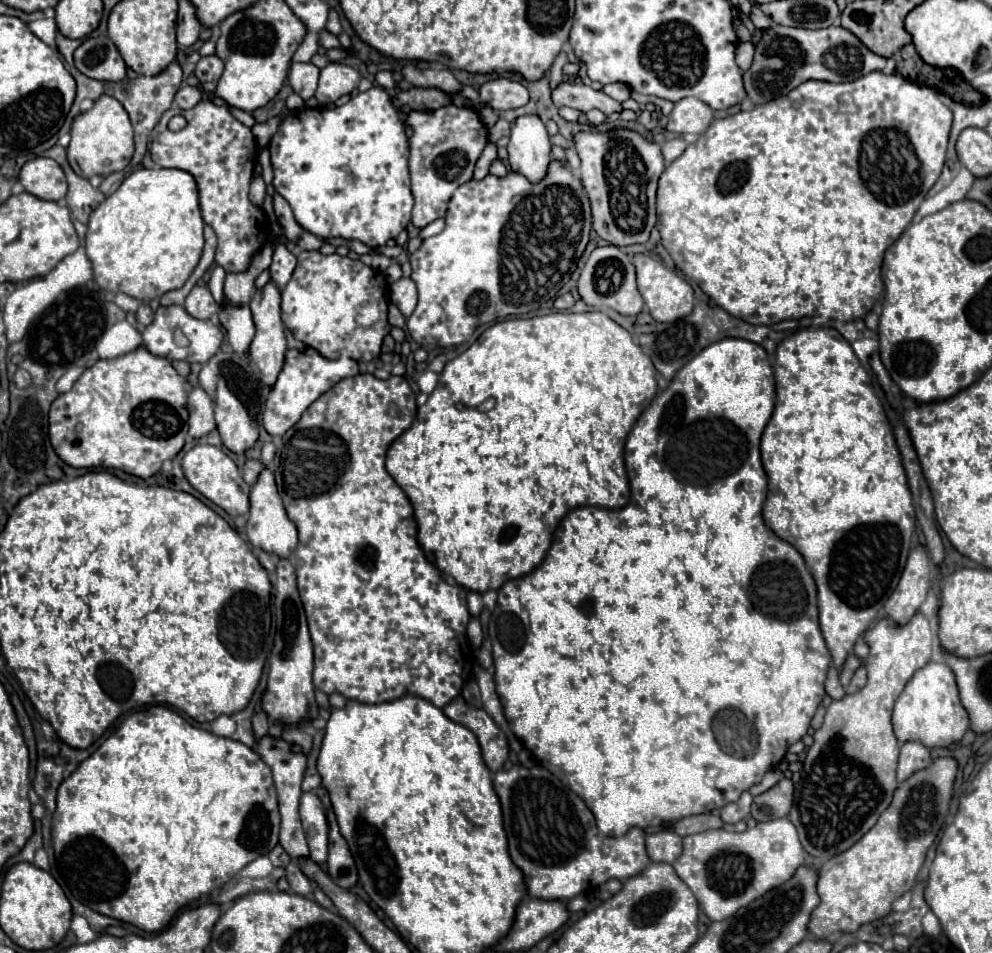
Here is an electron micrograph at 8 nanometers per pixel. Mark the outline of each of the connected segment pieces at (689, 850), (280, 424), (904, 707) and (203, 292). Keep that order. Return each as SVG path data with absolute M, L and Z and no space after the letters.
M788 817L758 823L742 833L724 829L710 829L704 833L684 837L684 851L674 861L674 871L690 887L698 899L700 909L712 919L720 921L734 915L754 899L762 897L772 887L788 881L796 867L804 865L806 853L800 845L798 831Z
M288 349L284 365L276 383L268 389L266 409L264 409L264 429L270 435L284 435L292 425L298 423L302 413L312 405L320 395L334 387L340 379L358 375L358 363L354 359L326 359L316 349Z
M930 661L912 675L894 705L892 725L900 743L916 739L926 747L948 747L964 737L966 729L970 727L970 719L960 703L954 673L946 663Z
M196 285L186 301L184 301L184 309L190 313L190 315L196 315L196 319L210 319L214 313L218 313L218 303L214 301L212 293L208 287L204 285Z

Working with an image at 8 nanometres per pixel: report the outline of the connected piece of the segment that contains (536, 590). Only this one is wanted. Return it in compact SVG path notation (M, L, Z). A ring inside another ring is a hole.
M722 339L718 343L708 345L704 351L700 351L700 355L696 355L690 363L686 363L680 373L676 375L674 385L668 389L664 389L660 393L660 401L658 395L654 397L654 401L644 409L644 413L638 417L636 425L632 427L628 441L626 441L626 449L624 449L624 461L626 461L626 471L628 471L628 479L630 479L630 503L622 509L604 509L604 507L576 507L572 511L568 511L568 515L558 523L554 535L552 535L552 545L544 557L544 561L530 571L524 577L518 579L510 579L506 581L500 589L498 589L498 601L496 607L492 611L490 617L490 625L488 625L488 637L492 641L492 655L494 655L494 681L496 681L496 693L500 697L502 709L504 709L504 717L512 729L512 733L516 735L516 739L530 751L535 757L537 763L542 764L548 771L552 771L552 775L556 775L566 787L570 787L576 795L580 795L584 799L584 803L588 805L588 809L594 813L596 817L596 827L602 835L610 835L610 837L620 837L624 835L630 827L658 827L664 823L672 823L690 815L700 815L700 813L710 813L712 809L722 809L728 803L734 803L742 791L750 789L752 785L760 783L760 779L764 777L764 773L772 767L776 767L790 745L794 745L798 739L802 739L808 733L810 721L818 709L818 705L822 703L826 691L824 691L824 681L826 681L826 673L828 673L828 665L830 665L830 651L824 643L820 625L818 625L818 599L816 599L816 583L804 563L804 557L784 539L780 539L774 531L770 531L764 521L762 521L762 505L766 499L766 473L762 469L762 461L760 461L760 437L762 431L772 415L774 409L774 373L772 367L768 363L768 355L764 351L764 347L760 347L758 343L746 341L746 339Z

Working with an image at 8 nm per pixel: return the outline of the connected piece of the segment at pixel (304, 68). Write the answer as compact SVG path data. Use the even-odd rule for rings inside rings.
M292 63L288 73L288 83L294 89L294 93L298 93L304 101L308 101L314 97L318 75L320 69L312 63Z

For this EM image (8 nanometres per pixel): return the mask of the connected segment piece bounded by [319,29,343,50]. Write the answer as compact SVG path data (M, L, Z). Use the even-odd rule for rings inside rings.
M326 29L322 30L320 33L319 38L319 45L325 49L332 49L332 48L343 48L335 35L332 35Z

